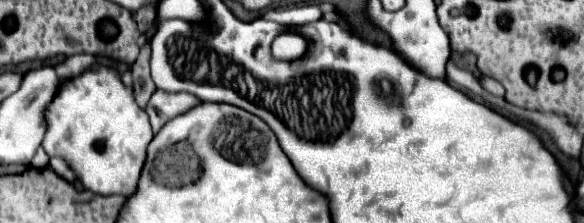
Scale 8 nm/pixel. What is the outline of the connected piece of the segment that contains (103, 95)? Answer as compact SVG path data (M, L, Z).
M92 66L80 76L64 82L58 88L52 104L48 106L48 132L44 136L44 150L48 156L62 156L76 172L86 190L96 194L120 194L132 196L138 188L140 172L146 162L146 148L152 142L154 132L148 122L148 114L132 100L132 88L126 88L120 76L106 66Z

